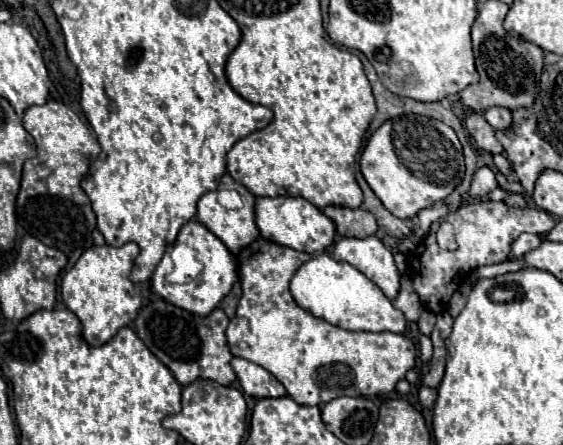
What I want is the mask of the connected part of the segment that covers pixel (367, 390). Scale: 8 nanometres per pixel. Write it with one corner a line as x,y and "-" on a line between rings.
258,237
246,249
242,249
236,257
238,261
238,279
242,285
242,297
236,309
236,317
230,321
226,337
234,357
248,359
264,369
268,369
288,391
288,395
300,405
324,405
336,397
376,397
388,395
394,391
398,379
404,379
406,371
416,363
416,347
414,343
398,333
364,333
364,331
346,331
334,327
322,319
308,315
300,309
290,295
290,279
292,271
298,265
310,259
308,253
298,253
290,247
276,245

